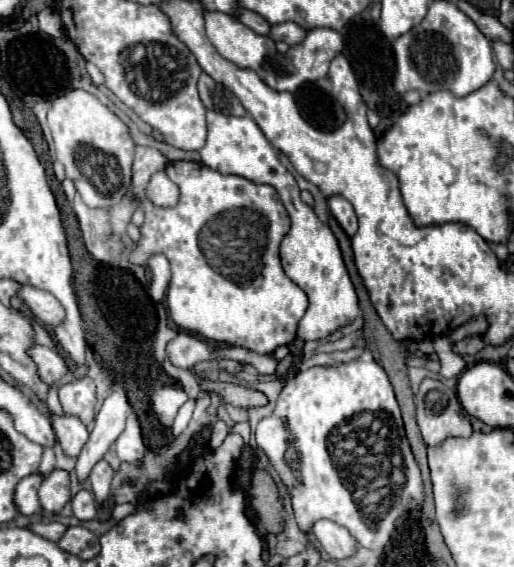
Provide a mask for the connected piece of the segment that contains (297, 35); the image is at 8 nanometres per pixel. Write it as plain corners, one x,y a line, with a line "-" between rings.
288,21
288,23
282,23
282,25
274,25
272,31
270,31
270,37
272,37
274,41
284,41
284,43
288,43
290,47
302,43
306,35
308,35
306,29
302,29
300,25
294,25
294,23
290,23
290,21

